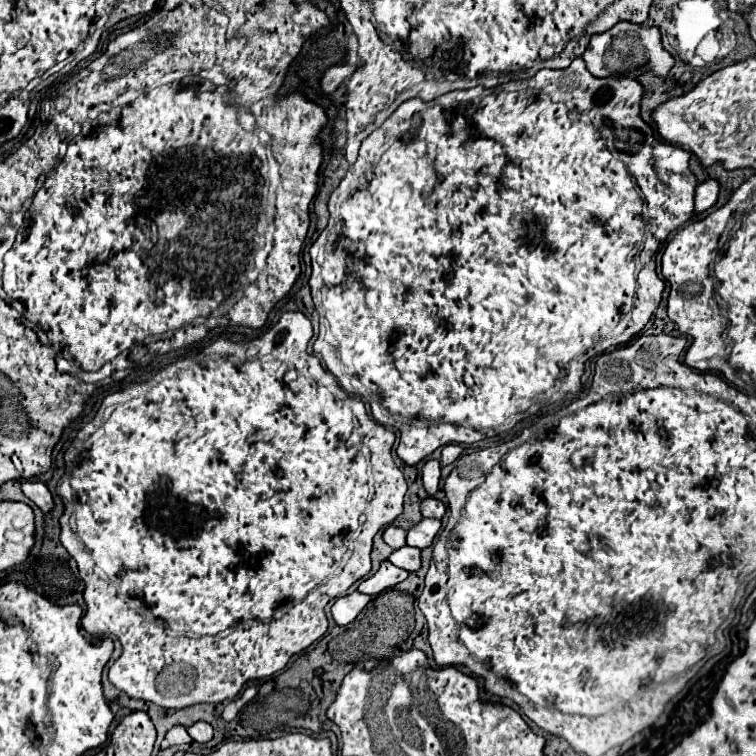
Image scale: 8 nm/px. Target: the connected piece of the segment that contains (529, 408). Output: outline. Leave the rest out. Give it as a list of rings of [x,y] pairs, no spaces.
[[[576,58],[566,70],[540,70],[530,80],[534,80],[530,90],[524,88],[524,80],[514,80],[510,86],[492,90],[482,86],[452,90],[432,102],[420,98],[402,102],[392,116],[362,142],[356,164],[350,166],[328,200],[330,222],[310,248],[310,289],[314,306],[320,312],[320,336],[314,342],[314,352],[322,356],[326,368],[350,396],[358,396],[370,404],[378,424],[402,432],[402,444],[398,444],[396,454],[410,466],[416,466],[440,446],[452,442],[473,444],[505,433],[524,418],[537,414],[542,407],[562,400],[569,391],[578,392],[584,362],[610,346],[630,342],[658,308],[664,282],[656,274],[656,252],[672,232],[688,224],[694,216],[698,180],[690,170],[690,152],[658,140],[652,126],[642,120],[640,102],[644,86],[638,80],[596,78],[586,70],[582,58]]]

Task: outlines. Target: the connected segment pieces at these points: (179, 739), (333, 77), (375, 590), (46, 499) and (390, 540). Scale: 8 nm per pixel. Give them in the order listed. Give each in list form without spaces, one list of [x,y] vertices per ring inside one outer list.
[[[174,726],[172,730],[166,732],[166,738],[162,740],[162,748],[174,746],[174,744],[190,744],[190,742],[192,742],[192,738],[186,732],[186,728],[184,726]]]
[[[344,64],[344,66],[332,66],[332,68],[328,68],[328,72],[326,72],[324,78],[322,78],[322,90],[324,90],[326,94],[330,94],[334,88],[338,88],[338,84],[340,84],[344,78],[350,78],[356,68],[358,68],[358,64],[356,64],[356,66]]]
[[[384,560],[378,568],[378,572],[370,578],[366,578],[358,588],[370,596],[376,596],[388,588],[394,588],[398,582],[406,580],[408,578],[408,570],[402,570],[398,566],[394,566],[390,560]]]
[[[24,482],[22,490],[44,514],[52,512],[54,498],[52,498],[52,494],[50,494],[50,490],[48,490],[48,486],[44,482]]]
[[[388,526],[382,538],[388,546],[392,546],[396,550],[396,548],[402,548],[406,544],[406,530],[402,530],[398,526]]]

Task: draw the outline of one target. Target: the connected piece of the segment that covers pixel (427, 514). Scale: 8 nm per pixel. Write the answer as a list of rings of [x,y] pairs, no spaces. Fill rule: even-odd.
[[[428,496],[424,502],[422,502],[422,516],[424,518],[442,518],[446,512],[446,506],[434,498],[434,496]]]

